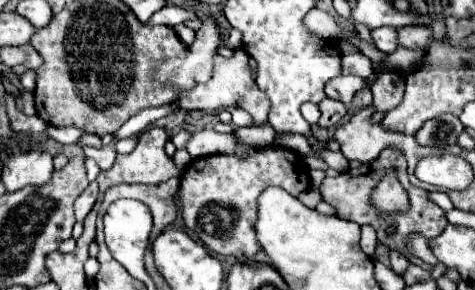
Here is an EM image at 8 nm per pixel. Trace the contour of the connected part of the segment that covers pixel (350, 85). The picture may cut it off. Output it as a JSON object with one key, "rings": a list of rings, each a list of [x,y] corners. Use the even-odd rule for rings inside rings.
{"rings":[[[338,75],[332,81],[328,81],[328,85],[324,87],[326,97],[336,99],[336,101],[344,101],[346,107],[350,107],[350,101],[354,97],[354,93],[358,89],[362,89],[366,83],[360,77],[350,77],[350,75]]]}

